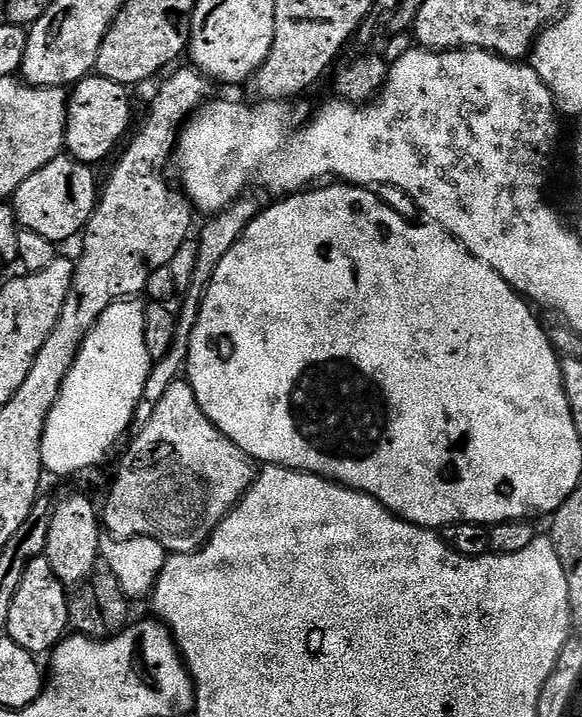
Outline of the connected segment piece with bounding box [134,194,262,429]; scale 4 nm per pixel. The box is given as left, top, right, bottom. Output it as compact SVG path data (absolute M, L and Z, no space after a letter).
M245 194L239 196L230 206L226 206L226 210L209 215L208 220L204 224L204 229L198 235L198 266L194 268L194 282L190 282L188 291L183 297L184 305L178 308L178 319L176 321L176 337L170 348L170 354L166 358L155 361L153 363L150 374L146 378L146 386L142 390L142 399L139 406L136 407L136 418L134 421L137 429L146 426L146 422L150 422L150 417L154 414L154 406L158 406L158 402L162 398L162 394L166 394L166 390L170 390L170 386L175 380L181 379L182 373L185 371L188 362L188 347L190 346L190 338L194 326L198 322L198 314L200 313L200 304L204 300L206 290L210 286L210 282L214 278L214 270L218 270L218 266L222 263L222 258L226 258L226 254L230 254L230 250L234 246L234 242L238 242L238 238L242 238L242 234L250 226L250 222L254 222L254 218L259 216L262 211L262 203L253 194Z

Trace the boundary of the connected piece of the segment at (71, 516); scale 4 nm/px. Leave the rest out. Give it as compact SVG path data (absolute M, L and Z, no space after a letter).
M68 496L60 505L51 509L52 522L50 524L50 534L44 547L44 555L48 557L50 566L54 566L54 574L65 586L80 586L85 583L95 573L96 565L101 563L100 542L102 539L102 516L92 505L92 500L88 496Z

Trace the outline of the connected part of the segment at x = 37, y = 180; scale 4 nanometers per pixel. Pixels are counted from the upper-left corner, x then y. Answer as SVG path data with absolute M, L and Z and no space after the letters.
M71 154L54 158L42 170L30 174L22 186L10 197L12 209L16 211L16 222L23 230L34 230L42 238L50 238L54 245L63 245L63 240L72 240L81 235L88 220L96 212L102 191L101 181L96 181L97 169L91 164L76 160Z

